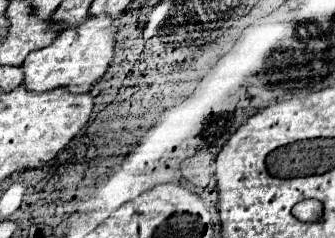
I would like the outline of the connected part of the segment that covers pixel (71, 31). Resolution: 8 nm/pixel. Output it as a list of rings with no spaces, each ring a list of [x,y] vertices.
[[[87,18],[77,28],[67,28],[61,32],[55,42],[43,50],[31,52],[23,62],[23,86],[31,92],[47,92],[55,88],[71,90],[79,94],[79,88],[89,88],[99,80],[113,60],[115,46],[115,22],[111,18]]]

